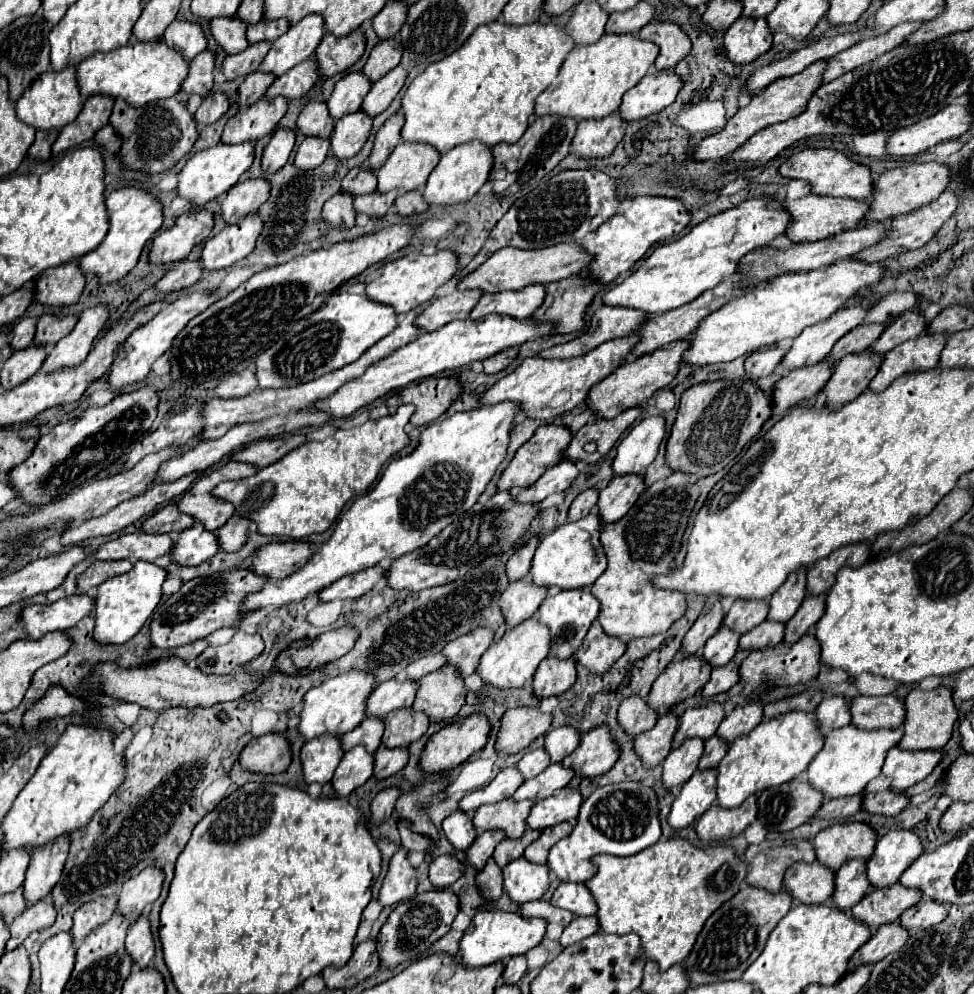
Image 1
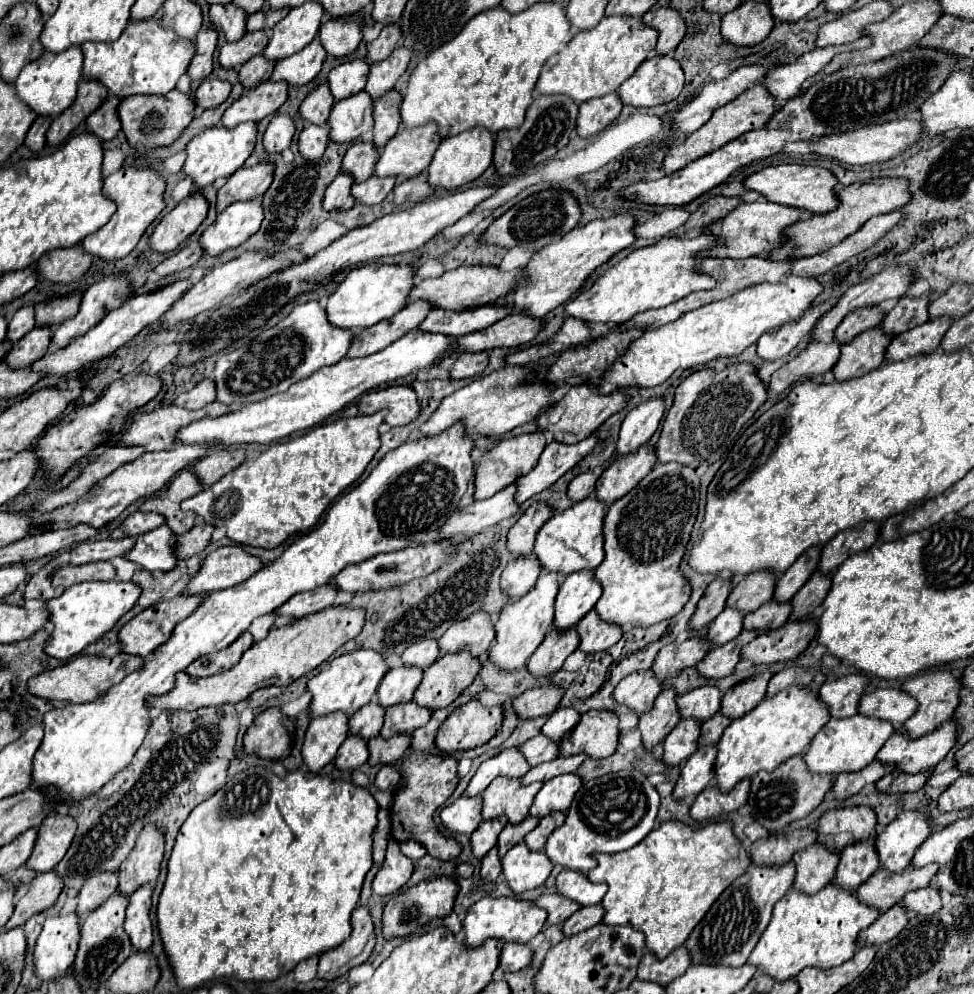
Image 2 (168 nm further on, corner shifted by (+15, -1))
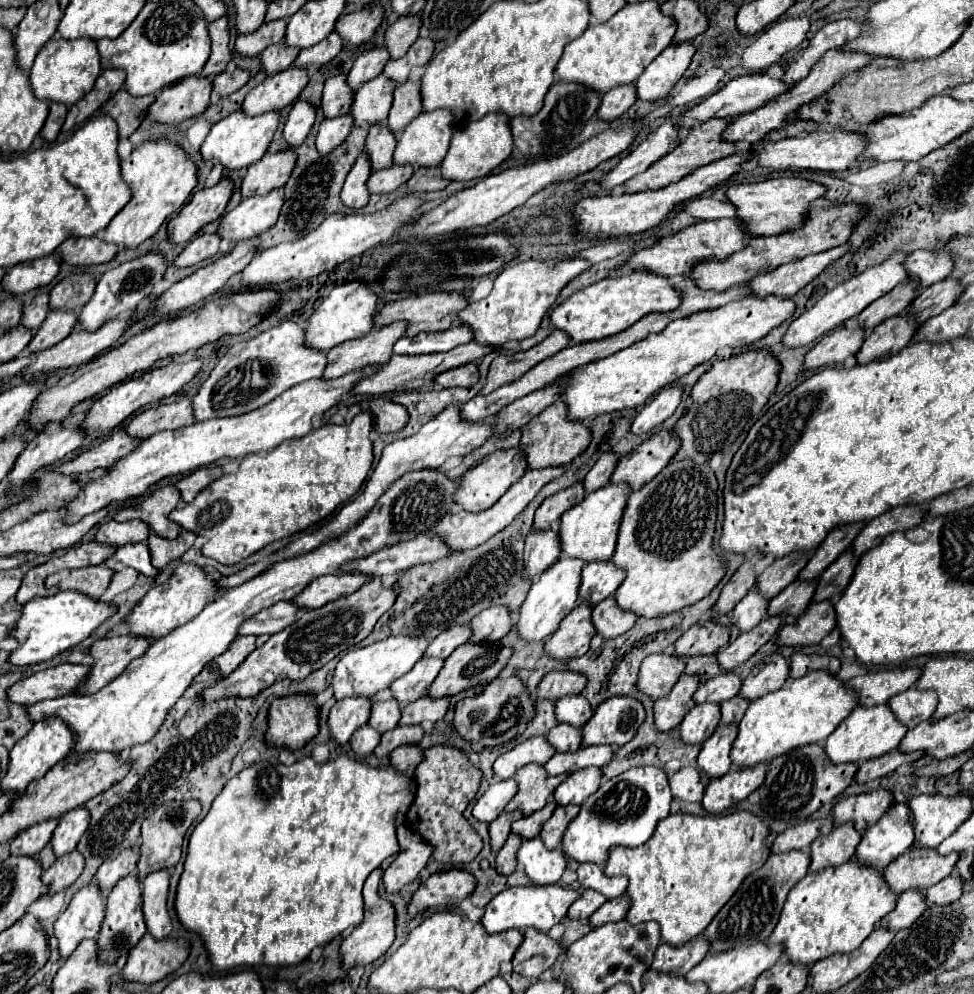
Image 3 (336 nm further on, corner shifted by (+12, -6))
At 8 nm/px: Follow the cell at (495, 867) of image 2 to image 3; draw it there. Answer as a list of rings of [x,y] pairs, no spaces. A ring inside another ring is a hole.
[[[510,834],[508,844],[504,844],[504,848],[496,854],[496,870],[500,874],[512,874],[516,870],[516,852],[522,844],[522,838],[518,834]]]

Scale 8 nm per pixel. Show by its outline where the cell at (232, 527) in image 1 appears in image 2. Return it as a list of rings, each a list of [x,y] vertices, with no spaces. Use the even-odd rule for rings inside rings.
[[[199,519],[197,525],[189,533],[177,537],[177,549],[179,549],[177,555],[181,555],[181,559],[199,555],[209,545],[213,531],[215,531],[213,525],[209,525],[203,519]]]

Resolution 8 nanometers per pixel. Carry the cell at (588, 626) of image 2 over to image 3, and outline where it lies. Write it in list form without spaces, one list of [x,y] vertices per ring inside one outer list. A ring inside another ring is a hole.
[[[608,596],[600,604],[596,604],[594,612],[592,612],[592,622],[602,638],[616,638],[616,636],[628,632],[634,626],[636,618],[638,616],[634,612],[622,610],[616,604],[614,596]]]

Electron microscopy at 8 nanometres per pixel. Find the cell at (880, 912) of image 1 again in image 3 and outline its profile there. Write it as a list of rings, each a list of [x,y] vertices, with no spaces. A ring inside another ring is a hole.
[[[912,846],[908,852],[900,854],[894,862],[884,868],[886,882],[898,894],[908,888],[928,890],[932,884],[948,878],[958,862],[958,852],[950,852],[946,856],[938,854],[936,848],[920,848]]]

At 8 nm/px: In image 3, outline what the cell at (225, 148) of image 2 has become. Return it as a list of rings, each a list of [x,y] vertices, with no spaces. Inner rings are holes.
[[[236,110],[212,126],[210,134],[206,136],[200,148],[202,158],[216,160],[218,164],[232,168],[232,170],[248,168],[250,164],[258,162],[266,154],[272,142],[272,136],[278,130],[278,122],[280,122],[280,112],[264,112],[258,116],[248,116],[242,110]]]

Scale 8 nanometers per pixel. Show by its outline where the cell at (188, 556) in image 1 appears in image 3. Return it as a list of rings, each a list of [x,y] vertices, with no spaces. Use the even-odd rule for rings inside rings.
[[[144,542],[126,544],[126,546],[116,548],[116,552],[104,562],[104,566],[108,566],[110,570],[122,570],[122,566],[130,566],[144,576],[158,574],[158,570],[152,568],[152,564],[150,564],[150,552],[148,552],[148,546]]]

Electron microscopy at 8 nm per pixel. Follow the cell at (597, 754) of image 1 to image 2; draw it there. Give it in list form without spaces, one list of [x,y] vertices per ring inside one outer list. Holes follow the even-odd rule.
[[[587,711],[581,715],[577,727],[559,743],[561,755],[583,753],[589,759],[603,759],[617,749],[617,717],[607,711]]]

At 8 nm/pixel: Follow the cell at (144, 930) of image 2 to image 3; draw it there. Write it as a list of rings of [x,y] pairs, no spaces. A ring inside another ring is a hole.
[[[158,870],[144,878],[144,918],[148,934],[154,938],[166,938],[172,930],[172,918],[168,914],[168,890],[170,870]]]

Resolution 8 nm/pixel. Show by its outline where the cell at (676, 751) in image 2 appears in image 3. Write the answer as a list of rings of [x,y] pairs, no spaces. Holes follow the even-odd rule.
[[[702,702],[688,712],[680,724],[680,736],[686,744],[702,744],[712,736],[720,722],[720,704]]]

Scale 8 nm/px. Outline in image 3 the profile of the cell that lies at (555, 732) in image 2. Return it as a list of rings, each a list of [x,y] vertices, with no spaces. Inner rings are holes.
[[[574,694],[574,696],[562,696],[560,700],[556,700],[556,718],[558,722],[570,722],[582,728],[582,724],[586,724],[592,716],[592,706],[590,702],[582,696],[582,694]]]

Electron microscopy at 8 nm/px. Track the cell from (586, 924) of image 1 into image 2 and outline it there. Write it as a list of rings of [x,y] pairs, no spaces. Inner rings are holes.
[[[593,905],[593,907],[581,907],[579,911],[575,911],[563,925],[561,931],[565,937],[577,935],[593,925],[601,923],[601,905]]]

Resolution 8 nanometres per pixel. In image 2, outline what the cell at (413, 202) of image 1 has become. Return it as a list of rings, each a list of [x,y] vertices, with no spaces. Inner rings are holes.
[[[421,173],[417,177],[401,181],[393,189],[393,203],[397,207],[401,207],[405,203],[419,203],[419,201],[425,201],[427,197],[431,197],[431,193],[433,193],[433,189],[427,185],[427,173]]]

